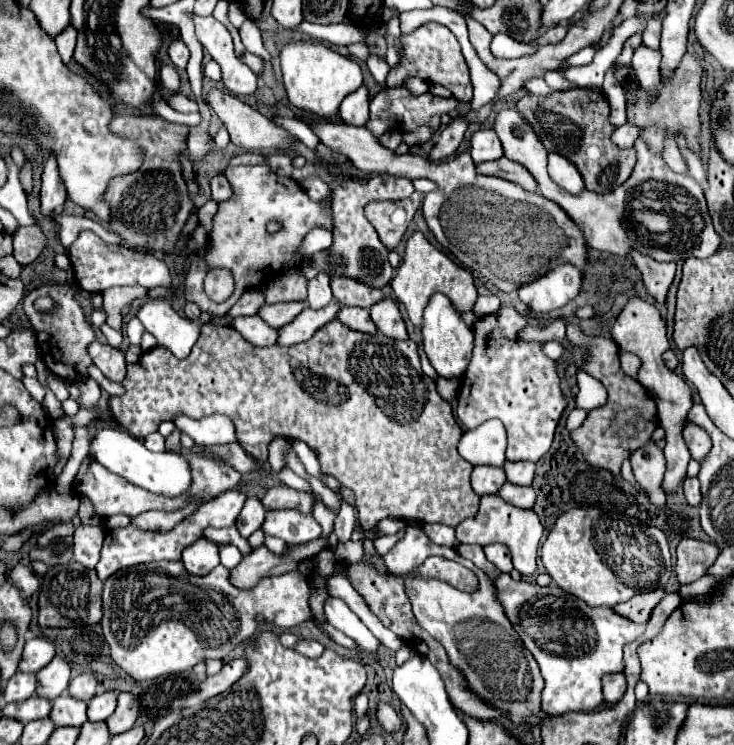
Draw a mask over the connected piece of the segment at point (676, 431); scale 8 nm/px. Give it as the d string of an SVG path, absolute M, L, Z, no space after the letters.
M634 295L628 299L626 307L618 315L618 319L614 321L610 333L622 351L630 351L642 359L642 367L638 371L638 381L656 399L660 427L666 429L666 447L664 447L666 475L662 479L662 489L666 495L674 495L676 489L686 479L686 467L690 461L688 447L682 439L682 427L686 423L686 413L692 407L692 393L690 393L690 387L686 385L686 381L680 375L676 375L674 371L670 371L662 359L664 351L670 349L670 343L666 337L666 323L664 323L660 311L652 303L646 303L642 297Z

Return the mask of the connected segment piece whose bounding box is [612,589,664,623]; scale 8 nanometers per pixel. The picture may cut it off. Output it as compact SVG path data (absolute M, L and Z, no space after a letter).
M656 589L650 593L642 593L642 595L634 595L634 599L628 599L626 603L618 603L616 607L612 607L614 611L618 611L618 615L634 621L634 623L646 623L650 619L652 609L658 605L658 601L664 597L664 591Z

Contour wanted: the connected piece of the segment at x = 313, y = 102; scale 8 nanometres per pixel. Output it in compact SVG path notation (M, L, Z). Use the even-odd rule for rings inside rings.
M310 41L288 43L282 49L280 59L282 59L284 89L290 105L322 119L332 119L338 113L342 99L362 85L362 71L358 63L324 47L322 43Z

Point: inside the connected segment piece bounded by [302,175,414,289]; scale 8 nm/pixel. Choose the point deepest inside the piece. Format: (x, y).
(364, 257)

